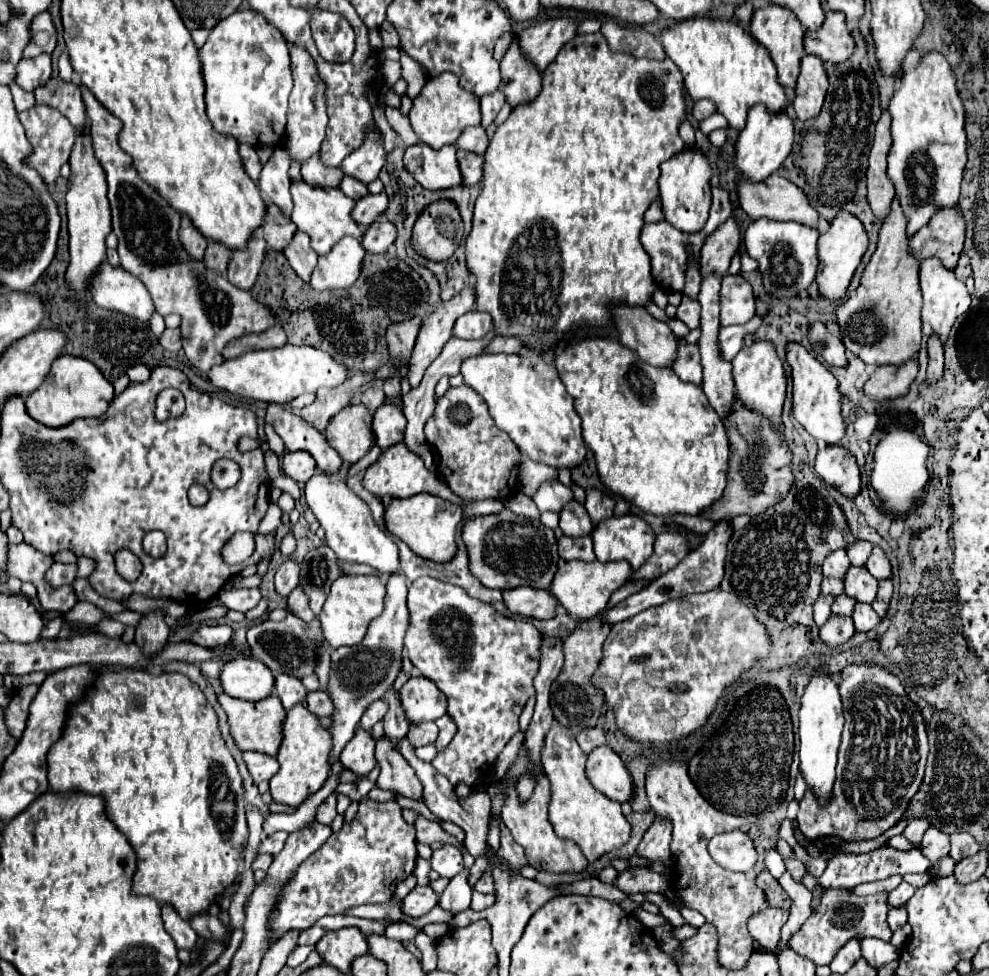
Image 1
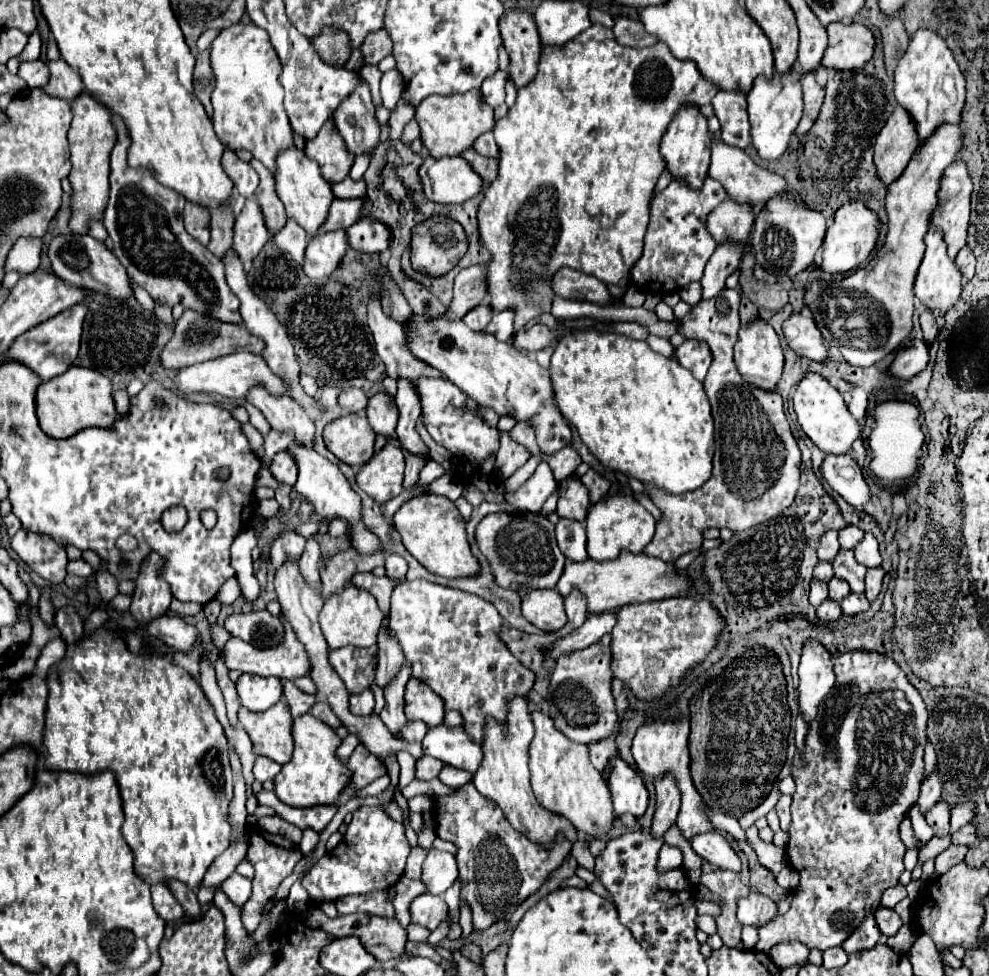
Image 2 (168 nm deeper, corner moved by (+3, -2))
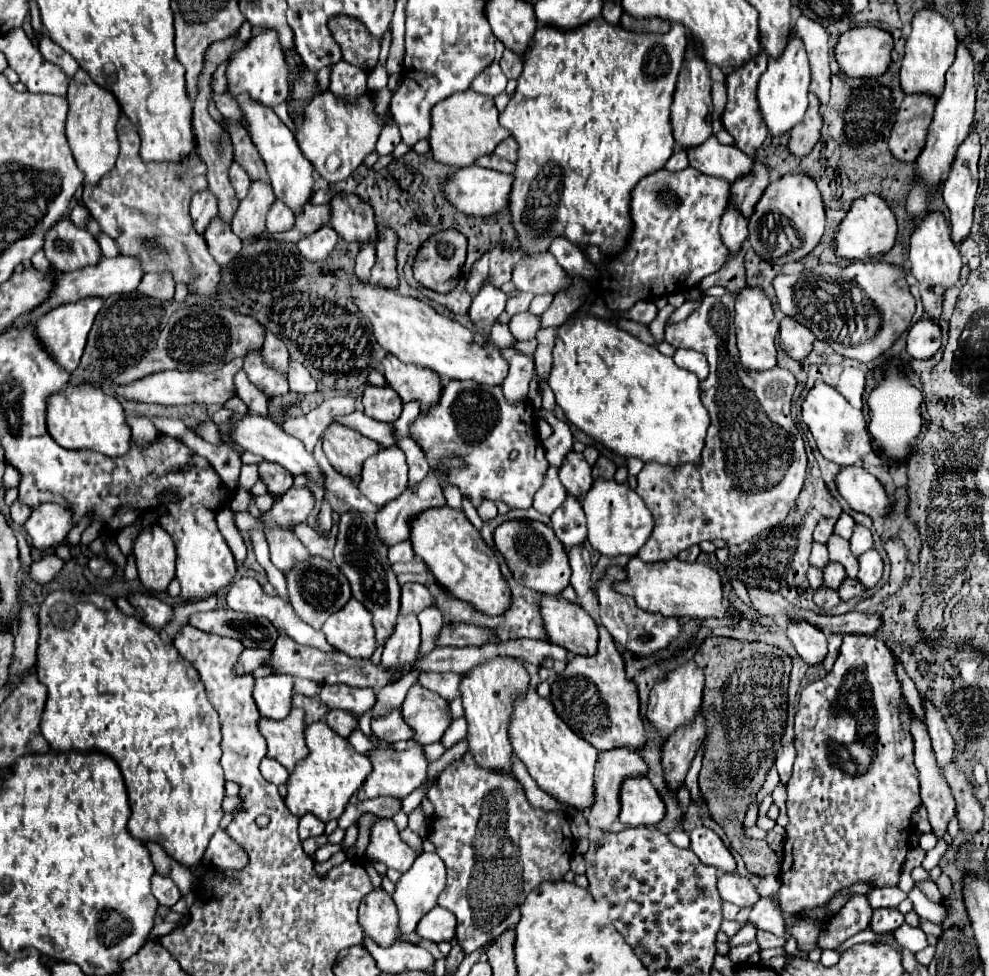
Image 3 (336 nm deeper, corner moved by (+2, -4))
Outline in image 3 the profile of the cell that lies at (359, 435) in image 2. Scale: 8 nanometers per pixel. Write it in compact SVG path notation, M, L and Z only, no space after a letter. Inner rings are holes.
M336 422L322 436L322 444L330 464L348 478L360 476L364 460L380 450L374 440Z

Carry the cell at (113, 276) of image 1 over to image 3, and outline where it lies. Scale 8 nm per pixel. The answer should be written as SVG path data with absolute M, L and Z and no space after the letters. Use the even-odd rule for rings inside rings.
M62 218L44 234L44 252L60 272L94 264L102 256L96 238L88 230L72 224L70 218Z

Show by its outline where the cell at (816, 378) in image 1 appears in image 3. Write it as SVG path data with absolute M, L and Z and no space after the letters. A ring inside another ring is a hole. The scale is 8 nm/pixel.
M818 382L810 390L808 398L802 404L802 418L808 424L820 454L838 466L862 464L864 456L872 452L872 438L866 432L866 420L862 416L862 410L852 408L836 388L824 382Z

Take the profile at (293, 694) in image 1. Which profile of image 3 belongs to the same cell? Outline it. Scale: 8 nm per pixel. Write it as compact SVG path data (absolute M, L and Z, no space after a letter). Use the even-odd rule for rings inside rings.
M294 694L294 706L296 708L302 708L306 712L306 724L314 724L314 722L320 722L326 718L326 712L328 712L328 706L318 702L316 698L308 698L308 696L302 696L302 694Z

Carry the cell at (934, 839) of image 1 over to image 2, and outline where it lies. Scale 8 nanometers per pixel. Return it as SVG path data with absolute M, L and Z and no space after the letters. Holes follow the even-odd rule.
M937 802L927 814L927 824L933 828L935 836L947 836L949 834L949 816L951 816L951 808L945 802Z

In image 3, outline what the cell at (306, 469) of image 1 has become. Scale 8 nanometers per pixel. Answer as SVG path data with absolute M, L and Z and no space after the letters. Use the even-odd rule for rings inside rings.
M262 460L258 462L258 472L260 472L260 480L266 484L268 492L274 496L286 494L286 490L292 486L292 474L284 466Z

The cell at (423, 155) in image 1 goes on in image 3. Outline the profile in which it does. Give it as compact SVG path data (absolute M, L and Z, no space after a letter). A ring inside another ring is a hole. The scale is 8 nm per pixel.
M470 166L466 170L456 170L454 178L450 178L450 182L446 182L444 194L446 194L446 198L450 198L450 202L454 202L454 206L458 206L458 210L466 210L466 214L470 214L470 216L484 218L484 216L494 216L498 212L508 210L506 204L510 204L512 182L514 182L512 174L502 174L502 172L486 170L480 166Z

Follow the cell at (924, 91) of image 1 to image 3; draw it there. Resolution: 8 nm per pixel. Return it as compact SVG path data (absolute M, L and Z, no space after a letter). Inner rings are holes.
M930 6L918 10L918 14L914 14L914 20L912 20L912 32L906 40L906 54L904 54L902 68L900 68L902 90L906 94L924 92L924 94L940 96L942 86L944 86L944 74L954 62L956 44L958 44L956 32L944 14L940 14L938 10Z

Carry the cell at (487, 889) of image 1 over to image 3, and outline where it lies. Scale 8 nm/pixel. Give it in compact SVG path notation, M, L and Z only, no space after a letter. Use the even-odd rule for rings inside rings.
M470 752L440 772L438 782L428 790L428 800L436 808L428 840L436 846L436 854L444 860L448 874L446 888L438 896L438 906L456 916L456 940L462 952L468 956L496 940L504 930L518 924L520 906L534 886L540 886L544 880L560 880L570 870L574 836L564 812L534 808L528 802L522 784L514 776L478 766Z

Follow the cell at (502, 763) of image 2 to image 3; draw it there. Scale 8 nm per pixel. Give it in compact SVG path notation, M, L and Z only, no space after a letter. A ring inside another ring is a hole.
M494 658L490 662L482 662L468 670L460 682L464 716L468 720L468 750L474 754L476 762L484 768L512 772L510 768L510 742L506 738L506 726L510 720L512 700L516 694L524 694L528 688L528 672L520 660L514 658Z

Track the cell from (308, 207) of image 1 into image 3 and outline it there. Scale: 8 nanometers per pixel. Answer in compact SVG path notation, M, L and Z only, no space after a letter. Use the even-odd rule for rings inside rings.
M238 94L238 98L234 96L234 100L238 102L238 108L242 110L242 116L244 116L246 130L248 130L254 146L258 148L260 158L266 164L270 184L274 188L276 198L286 202L286 206L290 206L290 210L294 210L294 212L302 210L302 206L310 200L310 194L312 194L314 168L310 166L310 162L306 162L306 156L302 154L302 150L298 150L294 132L286 124L282 124L282 120L274 114L272 108L264 106L262 102L252 100L248 94Z

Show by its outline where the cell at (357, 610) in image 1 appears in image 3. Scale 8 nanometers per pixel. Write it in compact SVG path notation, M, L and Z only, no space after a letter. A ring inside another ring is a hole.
M354 598L324 622L322 632L330 646L352 658L370 658L378 646L370 612Z

